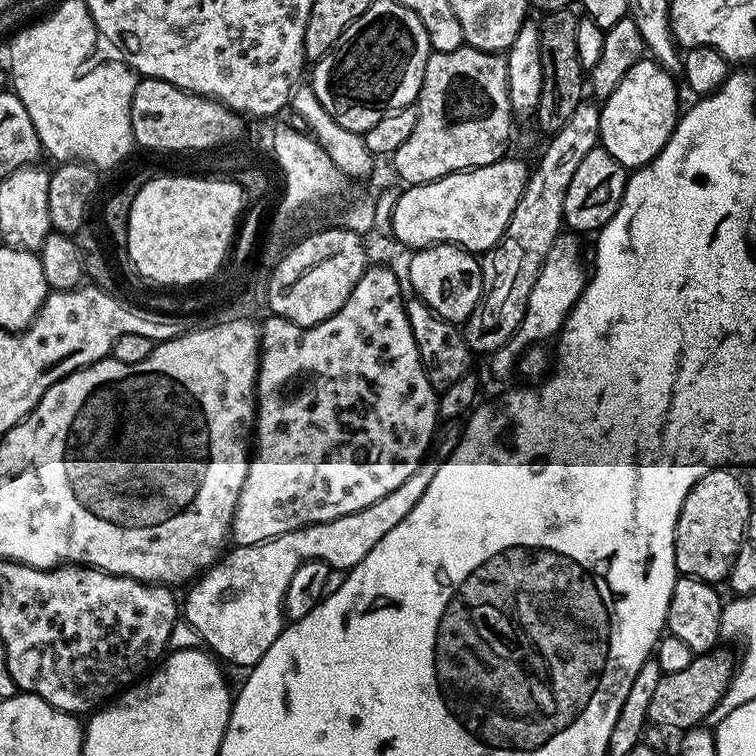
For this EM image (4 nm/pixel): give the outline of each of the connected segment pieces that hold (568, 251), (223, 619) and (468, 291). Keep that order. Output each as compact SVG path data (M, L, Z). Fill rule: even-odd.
M571 230L561 231L560 235L554 238L554 246L550 246L550 254L546 254L546 262L542 262L538 282L534 282L534 290L530 290L530 302L526 302L526 314L522 314L522 322L518 330L498 351L491 353L490 360L492 360L494 375L510 375L527 348L539 345L541 342L548 342L544 340L551 341L568 321L572 307L583 294L586 283L580 240L581 237Z
M435 459L421 460L414 474L410 474L410 478L406 478L406 482L398 486L398 490L390 490L386 498L374 502L374 506L366 506L366 510L287 532L267 540L265 544L242 544L233 547L233 552L225 551L220 559L187 589L188 601L185 604L183 601L182 604L183 619L188 620L190 626L200 632L201 641L221 661L229 660L232 664L244 664L243 666L258 663L262 654L270 650L274 638L278 638L278 634L286 627L284 596L294 572L308 560L322 560L328 563L331 569L347 570L358 566L358 562L362 562L362 558L366 558L366 554L370 554L370 550L374 550L374 546L378 546L378 542L382 542L382 538L386 538L386 534L390 534L390 530L394 530L394 526L398 526L398 522L402 522L402 518L406 518L406 514L410 514L414 506L418 506L418 498L426 494L426 486L430 486L430 478L434 478L436 465Z
M432 244L413 251L407 257L408 280L417 297L431 306L444 320L463 322L480 303L482 295L482 264L473 253L457 244Z

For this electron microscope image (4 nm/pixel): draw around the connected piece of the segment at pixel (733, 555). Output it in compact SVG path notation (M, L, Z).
M724 466L712 468L705 476L698 478L690 494L686 494L674 534L674 558L679 575L693 576L708 584L719 585L727 581L732 573L754 504L743 482L728 470Z

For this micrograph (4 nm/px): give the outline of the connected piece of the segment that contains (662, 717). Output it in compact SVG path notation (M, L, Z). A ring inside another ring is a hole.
M713 650L693 655L690 666L686 666L686 670L674 670L661 675L648 711L648 719L653 725L657 724L660 728L687 730L703 725L707 721L714 706L718 706L722 694L726 694L734 671L734 656L732 660L730 653L720 651Z

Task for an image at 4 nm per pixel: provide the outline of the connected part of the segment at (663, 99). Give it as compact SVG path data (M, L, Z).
M642 58L626 70L626 78L614 86L614 94L610 94L600 104L600 143L599 147L606 149L622 167L635 170L644 164L649 164L666 146L670 134L676 129L678 119L678 109L681 107L680 96L676 93L677 77L657 64L651 58Z

